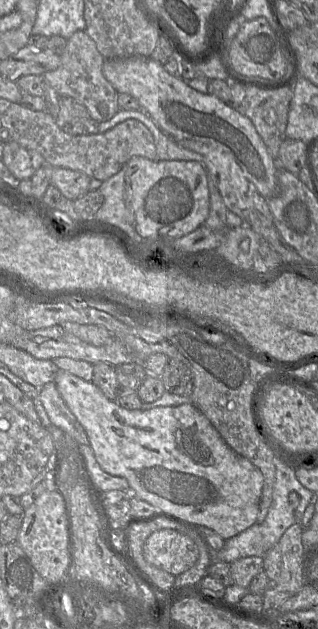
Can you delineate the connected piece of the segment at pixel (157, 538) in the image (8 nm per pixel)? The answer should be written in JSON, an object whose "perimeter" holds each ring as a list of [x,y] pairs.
{"perimeter":[[[175,529],[154,531],[145,541],[143,554],[148,563],[174,576],[189,570],[199,558],[195,542]]]}

